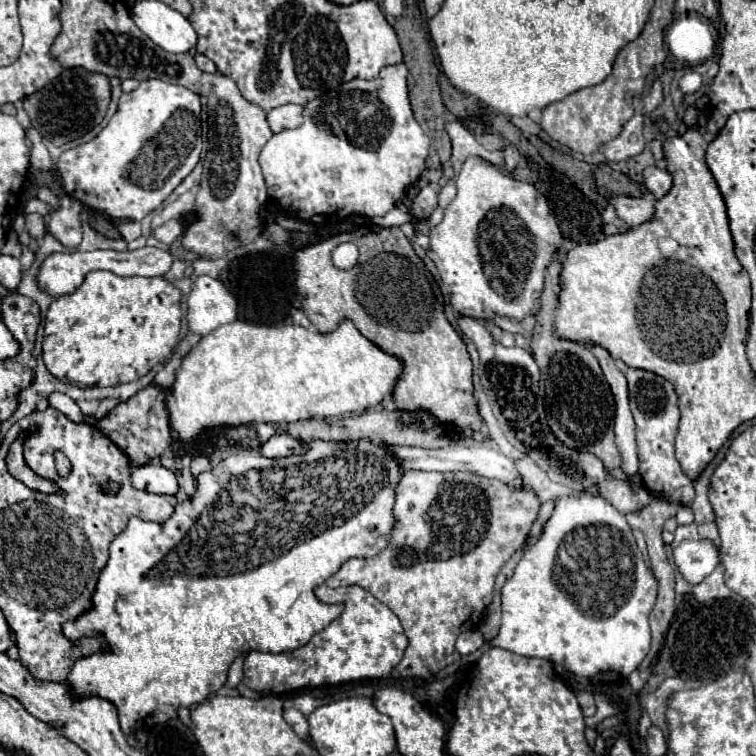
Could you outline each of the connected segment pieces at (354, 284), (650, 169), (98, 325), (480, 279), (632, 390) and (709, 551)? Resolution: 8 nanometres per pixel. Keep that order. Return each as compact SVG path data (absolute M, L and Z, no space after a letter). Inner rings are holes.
M365 226L355 232L337 234L327 240L321 240L317 244L297 250L295 252L295 286L297 286L297 298L301 302L301 310L319 332L331 332L337 328L341 320L349 318L355 322L355 326L359 328L363 336L367 336L385 352L403 360L403 374L393 392L393 398L397 400L397 408L429 410L441 422L457 426L459 432L463 434L471 432L471 434L465 434L465 438L469 440L483 438L479 432L481 418L477 412L477 402L473 400L473 364L471 364L469 352L461 336L453 330L453 326L447 322L443 314L443 296L431 272L425 268L421 258L415 254L411 242L399 228ZM341 242L353 242L355 246L359 246L359 262L351 270L339 270L331 262L331 252Z
M647 166L643 170L643 178L645 178L645 186L657 196L665 196L671 188L671 174L667 170L661 170L657 166Z
M89 272L83 284L71 294L59 296L51 302L45 316L43 362L47 370L61 382L91 386L117 386L145 376L153 366L161 364L177 346L181 326L181 292L165 278L123 278L113 272Z
M483 158L465 160L457 180L457 196L445 208L441 224L431 228L431 244L425 250L435 262L449 294L455 312L471 318L489 320L493 316L507 316L511 320L525 320L541 308L541 292L545 288L545 268L549 268L553 256L563 244L561 230L557 228L555 216L547 204L547 198L529 182L513 180L499 168L485 162Z
M617 360L617 368L629 380L629 402L631 402L631 412L637 426L639 474L643 478L643 486L657 496L665 496L673 502L691 506L695 498L693 480L685 476L681 464L675 458L675 434L679 426L679 408L677 408L677 394L673 390L673 384L669 384L665 378L653 372L629 368L621 360Z
M685 540L675 550L675 564L679 566L679 572L685 576L687 582L697 584L705 576L709 576L719 560L719 548L711 540Z

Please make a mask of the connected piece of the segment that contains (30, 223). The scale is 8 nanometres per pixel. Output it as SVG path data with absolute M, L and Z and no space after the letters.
M39 214L27 216L27 226L25 228L27 228L27 232L29 232L29 236L33 240L41 240L45 236L45 222L43 222L43 218Z

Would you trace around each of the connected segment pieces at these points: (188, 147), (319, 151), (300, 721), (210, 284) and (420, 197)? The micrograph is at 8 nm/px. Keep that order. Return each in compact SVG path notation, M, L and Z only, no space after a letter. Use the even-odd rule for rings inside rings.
M163 80L141 82L137 90L121 94L117 112L93 140L61 154L61 158L55 164L55 170L61 176L63 188L75 200L111 218L125 218L137 222L143 220L149 212L153 212L165 202L165 198L199 162L201 138L197 134L195 114L201 114L199 96L187 90L185 86L167 84Z
M405 64L385 66L375 80L357 78L341 84L323 98L309 102L303 112L303 124L299 128L273 134L259 154L267 194L285 202L289 210L297 212L301 218L316 224L324 223L329 220L329 216L338 214L363 214L369 218L387 214L404 196L407 191L405 188L425 170L425 158L429 154L429 136L413 118L405 78Z
M285 708L285 720L293 726L293 730L297 732L299 738L311 740L311 738L309 738L309 724L307 724L307 718L305 718L299 710L295 710L295 708Z
M211 276L195 278L187 298L187 324L195 334L209 334L213 328L229 324L237 318L237 302L233 294Z
M427 184L413 200L411 214L417 220L427 220L429 214L437 208L437 194L439 194L439 184Z

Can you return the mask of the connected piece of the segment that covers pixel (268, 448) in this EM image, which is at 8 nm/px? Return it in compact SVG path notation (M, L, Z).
M275 434L267 442L263 442L257 448L257 452L267 458L281 458L281 456L289 456L293 452L303 452L303 450L301 450L297 438L291 438L287 434Z

